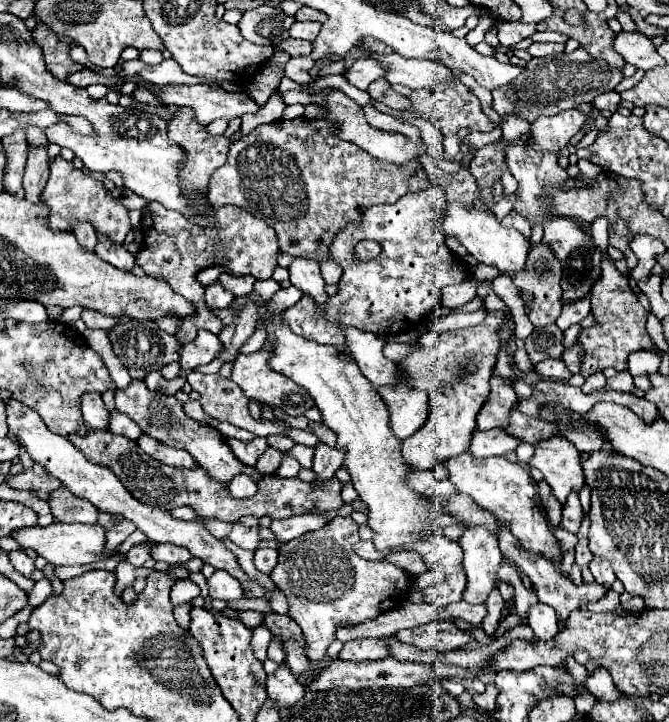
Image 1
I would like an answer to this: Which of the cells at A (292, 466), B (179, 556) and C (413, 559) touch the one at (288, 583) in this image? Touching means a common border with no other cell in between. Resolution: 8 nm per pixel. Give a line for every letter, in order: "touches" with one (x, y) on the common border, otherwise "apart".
A: apart
B: apart
C: touches (398, 567)

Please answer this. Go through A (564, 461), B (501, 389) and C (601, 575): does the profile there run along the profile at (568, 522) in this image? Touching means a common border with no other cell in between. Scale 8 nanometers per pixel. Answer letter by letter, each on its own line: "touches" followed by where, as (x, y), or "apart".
A: touches (569, 495)
B: apart
C: apart

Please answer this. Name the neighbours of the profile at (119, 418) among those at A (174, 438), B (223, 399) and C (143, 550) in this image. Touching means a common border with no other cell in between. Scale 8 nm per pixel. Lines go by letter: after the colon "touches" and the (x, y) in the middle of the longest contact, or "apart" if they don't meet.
A: touches (131, 418)
B: apart
C: apart

